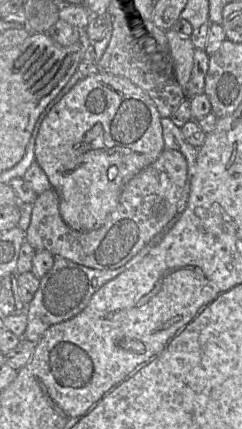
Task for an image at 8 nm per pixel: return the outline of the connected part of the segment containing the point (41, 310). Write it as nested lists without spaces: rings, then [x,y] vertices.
[[[54,256],[53,267],[42,277],[32,301],[26,306],[27,327],[24,338],[38,343],[51,326],[69,320],[80,313],[92,296],[107,282],[132,268],[135,263],[127,262],[114,270],[98,270],[76,264],[60,256]]]

